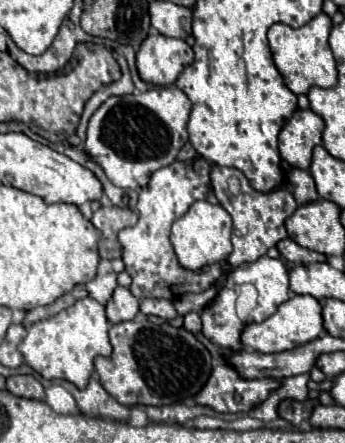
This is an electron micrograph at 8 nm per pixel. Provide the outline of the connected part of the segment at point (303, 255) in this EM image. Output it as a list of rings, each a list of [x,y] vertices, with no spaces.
[[[286,238],[286,240],[280,240],[278,246],[280,254],[288,260],[288,262],[294,262],[294,264],[312,264],[312,262],[326,262],[328,258],[320,252],[312,252],[308,248],[302,248],[298,246],[294,240]]]

